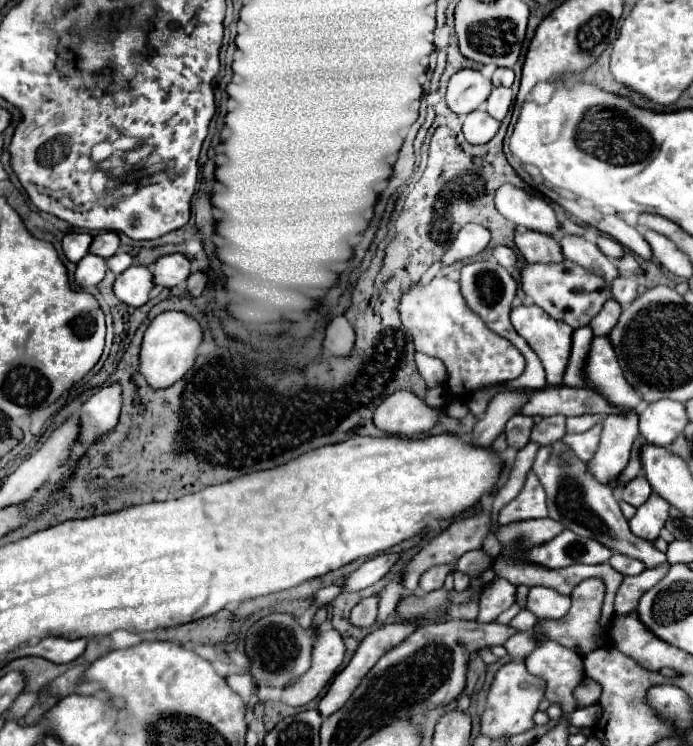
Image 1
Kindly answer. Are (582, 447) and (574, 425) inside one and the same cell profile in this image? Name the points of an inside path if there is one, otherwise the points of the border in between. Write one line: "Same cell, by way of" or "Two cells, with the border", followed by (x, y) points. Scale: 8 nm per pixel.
Two cells, with the border (567, 433), (581, 434), (582, 432), (591, 430), (596, 424), (602, 422)

